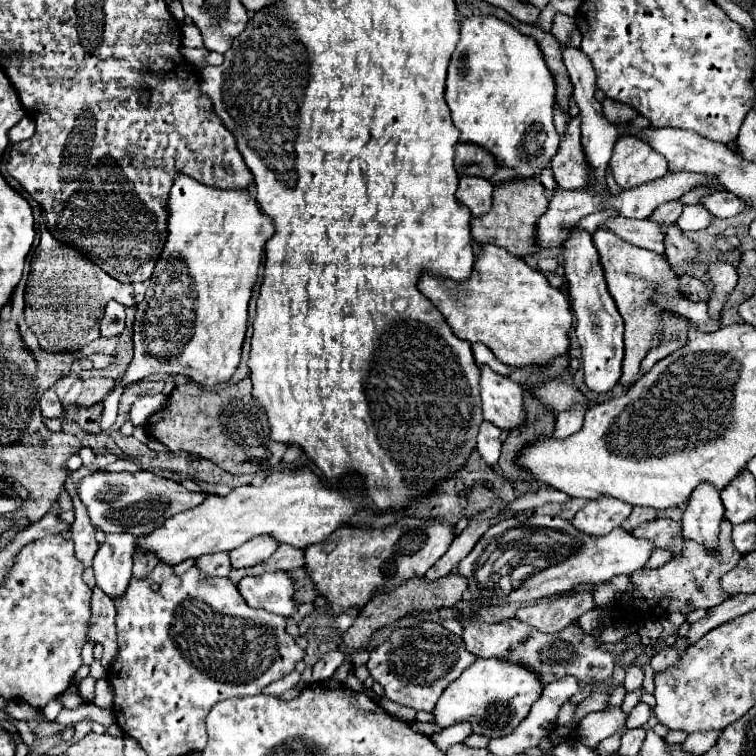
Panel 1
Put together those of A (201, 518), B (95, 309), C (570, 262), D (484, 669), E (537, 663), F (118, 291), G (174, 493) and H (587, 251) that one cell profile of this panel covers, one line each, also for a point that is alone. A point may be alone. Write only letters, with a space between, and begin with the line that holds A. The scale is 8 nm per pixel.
A
B F
C H
D
E
G

